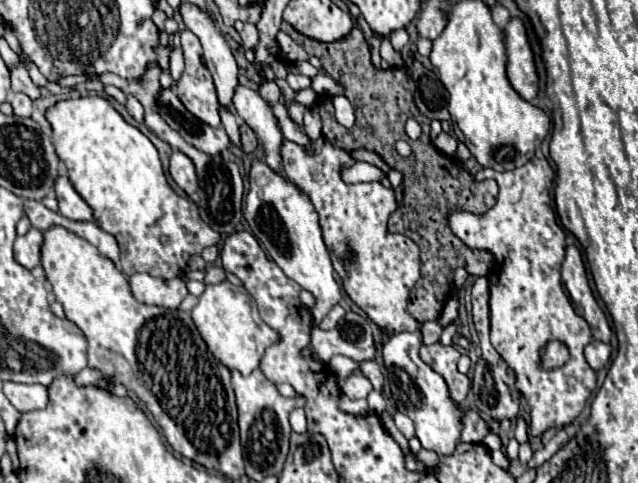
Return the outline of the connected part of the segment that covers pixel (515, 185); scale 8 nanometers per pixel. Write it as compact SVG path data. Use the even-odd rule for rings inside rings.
M533 157L533 159L529 159L523 167L517 167L512 171L503 171L503 173L499 173L499 171L495 171L492 168L482 168L477 175L477 181L483 181L483 179L495 179L497 183L499 183L499 195L497 195L497 203L485 213L485 215L474 215L469 212L462 211L454 211L449 214L449 226L451 230L457 237L459 237L464 243L467 243L471 249L487 249L487 251L491 251L493 255L495 255L495 267L491 267L491 271L489 271L489 291L491 291L491 299L489 299L489 309L491 309L491 343L493 343L493 347L497 349L497 353L513 367L513 371L517 373L517 389L519 389L519 393L527 399L527 403L529 403L529 407L531 407L531 435L541 435L541 433L545 433L547 429L551 429L551 427L565 427L565 425L569 425L569 423L573 423L577 417L579 417L579 413L583 411L583 407L585 407L585 403L587 403L587 399L589 399L589 395L591 395L591 391L595 389L595 371L589 367L589 363L585 361L585 357L583 357L583 349L585 349L585 345L591 341L591 329L589 329L589 323L583 319L583 317L579 317L577 313L575 313L575 309L573 309L573 305L571 305L571 301L569 301L569 297L567 297L567 293L563 291L563 285L561 285L561 263L565 259L565 233L563 233L563 229L557 225L557 219L555 219L555 213L553 213L553 207L551 207L551 193L549 193L549 189L551 189L551 185L553 185L553 169L549 167L549 163L547 163L547 159L545 157ZM551 339L557 339L557 341L563 341L569 349L571 349L571 357L569 357L569 361L563 365L563 367L559 367L559 369L553 369L553 371L543 371L541 367L539 367L539 363L541 363L541 349L543 349L543 345L547 343L547 341L551 341Z

